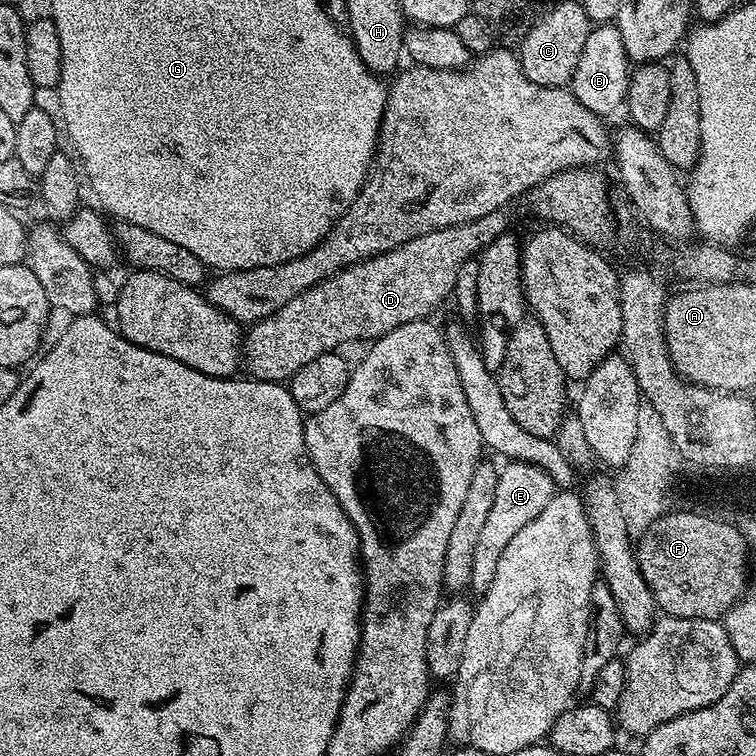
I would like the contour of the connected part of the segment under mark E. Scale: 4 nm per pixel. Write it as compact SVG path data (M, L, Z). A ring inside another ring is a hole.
M509 461L503 466L499 469L493 508L490 510L489 517L486 518L485 525L482 526L474 553L469 589L474 590L478 596L482 596L486 589L495 585L498 561L502 558L507 543L544 510L556 492L553 481L538 467L516 461Z

